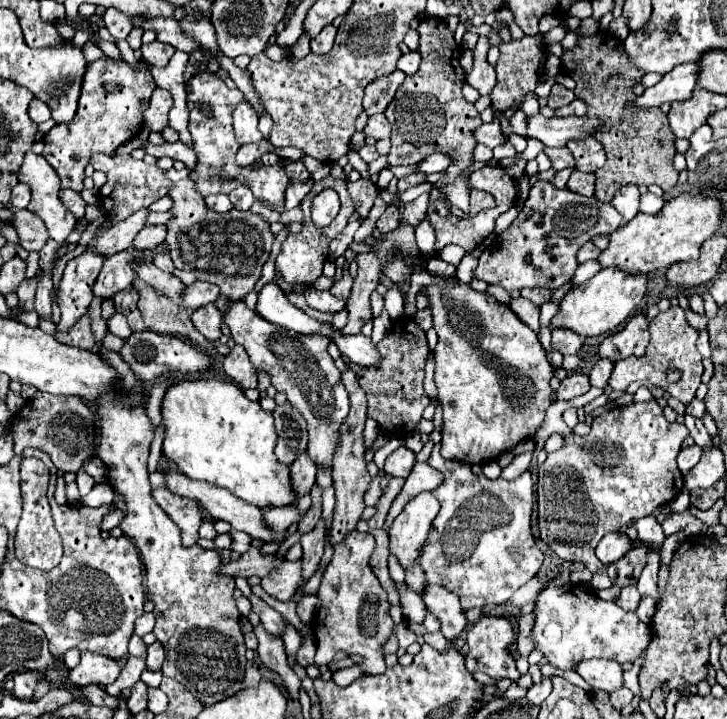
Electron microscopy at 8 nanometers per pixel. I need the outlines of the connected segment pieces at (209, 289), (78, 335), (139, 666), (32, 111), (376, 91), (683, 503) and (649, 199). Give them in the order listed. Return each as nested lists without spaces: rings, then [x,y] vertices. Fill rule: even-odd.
[[[196,281],[194,285],[186,287],[184,303],[186,303],[186,307],[198,309],[198,307],[204,307],[208,303],[216,303],[218,297],[220,297],[220,289],[216,285],[206,283],[206,281]]]
[[[84,315],[82,319],[78,319],[78,321],[70,327],[70,331],[66,331],[66,333],[56,331],[56,339],[58,339],[60,343],[72,345],[72,347],[84,347],[84,349],[94,347],[94,343],[92,343],[92,331],[90,331],[90,327],[88,327],[88,317],[86,317],[86,315]]]
[[[128,657],[128,663],[126,663],[126,667],[122,669],[120,677],[118,677],[112,685],[108,685],[106,691],[108,691],[110,695],[120,695],[122,689],[132,687],[132,685],[140,679],[140,675],[142,675],[144,669],[146,669],[146,661],[144,661],[144,659],[140,659],[140,657]]]
[[[32,99],[30,107],[28,107],[28,115],[32,117],[34,123],[42,123],[50,119],[50,107],[46,103],[42,103],[40,99]]]
[[[396,69],[394,73],[372,81],[366,87],[366,93],[364,93],[364,111],[368,115],[384,113],[384,109],[394,99],[394,93],[396,93],[396,89],[400,87],[400,83],[404,79],[406,79],[406,73],[402,73],[400,69]]]
[[[683,488],[679,495],[676,496],[676,498],[677,499],[673,499],[669,503],[671,509],[671,513],[669,515],[683,512],[690,505],[690,492],[686,488]]]
[[[646,193],[646,195],[640,197],[640,205],[642,205],[642,209],[640,209],[642,213],[658,215],[662,211],[662,207],[664,207],[664,201],[662,201],[662,197],[656,197],[652,193]]]

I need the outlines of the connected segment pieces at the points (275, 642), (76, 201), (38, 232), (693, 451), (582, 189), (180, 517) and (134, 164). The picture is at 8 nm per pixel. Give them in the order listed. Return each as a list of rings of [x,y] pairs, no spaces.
[[[262,625],[254,627],[254,633],[258,637],[258,655],[260,655],[260,661],[264,663],[266,669],[274,671],[280,675],[288,695],[298,701],[298,693],[300,693],[300,679],[296,677],[296,673],[292,671],[292,667],[288,665],[288,655],[286,655],[286,649],[284,649],[284,643],[282,639],[276,639],[276,635],[268,635],[264,631]]]
[[[62,189],[62,191],[60,191],[60,199],[62,199],[62,203],[66,205],[66,209],[68,209],[72,215],[76,215],[76,219],[84,217],[84,207],[86,207],[86,203],[84,203],[84,199],[82,199],[80,193],[76,193],[76,191],[72,191],[72,189]]]
[[[10,203],[6,205],[6,209],[12,213],[12,225],[20,237],[20,245],[26,251],[40,251],[48,241],[48,231],[44,227],[44,221],[32,211],[12,207]]]
[[[698,445],[682,449],[680,455],[678,455],[678,467],[680,467],[680,471],[686,475],[686,471],[690,471],[700,461],[700,457],[702,457],[702,447],[698,447]]]
[[[574,169],[570,179],[568,179],[568,183],[566,183],[566,187],[572,189],[572,191],[578,191],[582,195],[592,197],[594,195],[594,175],[592,173],[582,173],[582,171]]]
[[[156,489],[152,495],[154,495],[156,503],[180,527],[184,547],[192,547],[198,541],[198,527],[202,523],[200,505],[194,499],[186,499],[186,497],[174,495],[168,489]]]
[[[92,155],[90,163],[94,165],[94,169],[104,171],[106,179],[108,179],[100,187],[100,203],[102,203],[102,209],[104,209],[108,221],[96,231],[94,239],[98,239],[104,231],[108,231],[114,223],[130,217],[140,207],[150,207],[154,201],[164,197],[170,191],[170,187],[172,187],[172,181],[166,177],[164,169],[160,169],[158,165],[148,165],[148,163],[140,161],[140,159],[134,159],[132,155],[122,155],[122,157]]]

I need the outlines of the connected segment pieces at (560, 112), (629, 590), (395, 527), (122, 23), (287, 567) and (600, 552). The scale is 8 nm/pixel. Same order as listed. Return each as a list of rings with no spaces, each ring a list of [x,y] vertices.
[[[575,99],[568,106],[558,108],[555,110],[555,116],[568,117],[568,115],[585,115],[587,112],[587,105],[580,99]]]
[[[630,585],[620,591],[620,597],[618,597],[616,601],[618,601],[622,607],[626,607],[626,609],[636,609],[638,599],[640,599],[640,593],[638,593],[637,587]]]
[[[420,493],[406,503],[402,513],[390,527],[390,553],[398,559],[402,569],[420,561],[422,547],[426,545],[432,521],[438,515],[438,501],[432,493]]]
[[[114,7],[106,9],[106,13],[104,13],[104,25],[110,31],[110,35],[116,37],[116,39],[124,39],[130,33],[130,29],[132,29],[130,17],[124,15],[124,13],[120,13]]]
[[[284,561],[282,567],[276,567],[272,575],[266,575],[262,579],[262,589],[276,597],[278,601],[290,601],[292,595],[296,595],[296,589],[302,583],[302,561]]]
[[[614,531],[614,533],[608,533],[602,537],[602,541],[596,547],[596,555],[604,565],[608,565],[608,563],[622,559],[636,545],[638,545],[638,541],[630,539],[626,535],[626,531]]]

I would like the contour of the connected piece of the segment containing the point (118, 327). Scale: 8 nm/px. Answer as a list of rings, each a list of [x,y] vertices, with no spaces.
[[[118,311],[108,319],[108,329],[110,329],[110,333],[114,333],[114,335],[118,335],[118,337],[124,337],[124,339],[128,339],[128,337],[132,335],[132,331],[130,331],[130,327],[128,327],[128,321],[126,321],[124,315],[118,313]]]

